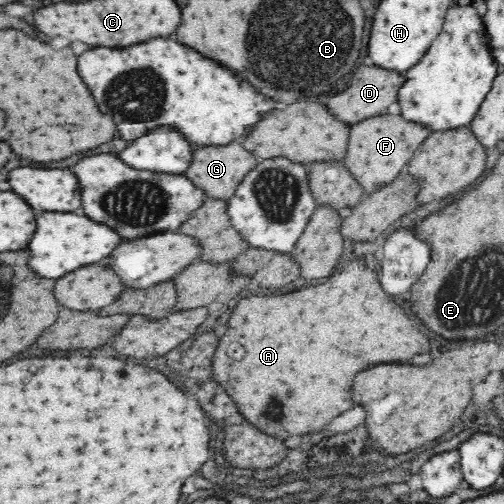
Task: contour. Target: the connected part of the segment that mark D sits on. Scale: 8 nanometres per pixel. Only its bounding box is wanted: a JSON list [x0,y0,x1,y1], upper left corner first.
[326,66,404,124]

